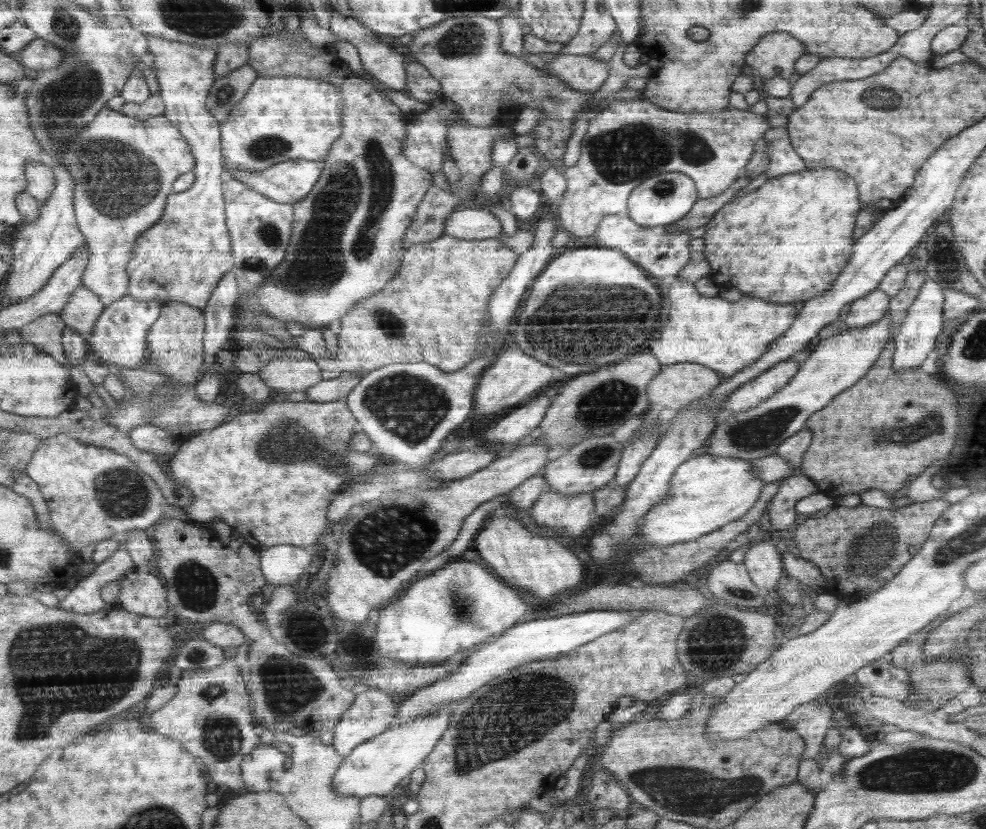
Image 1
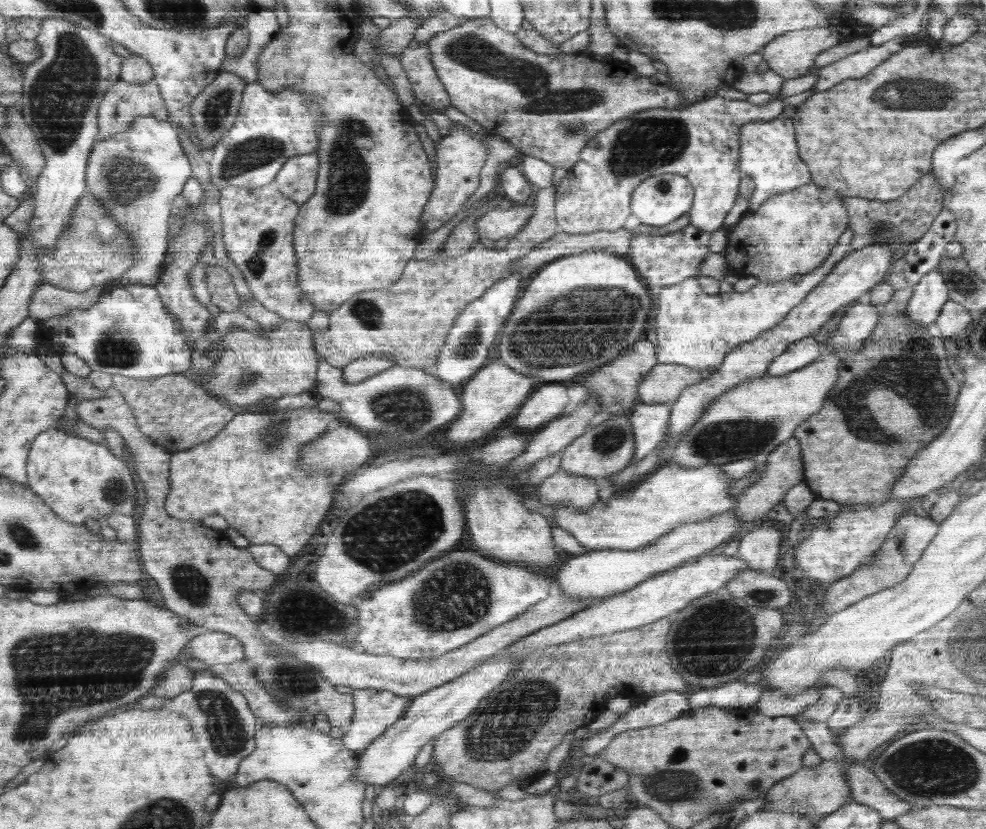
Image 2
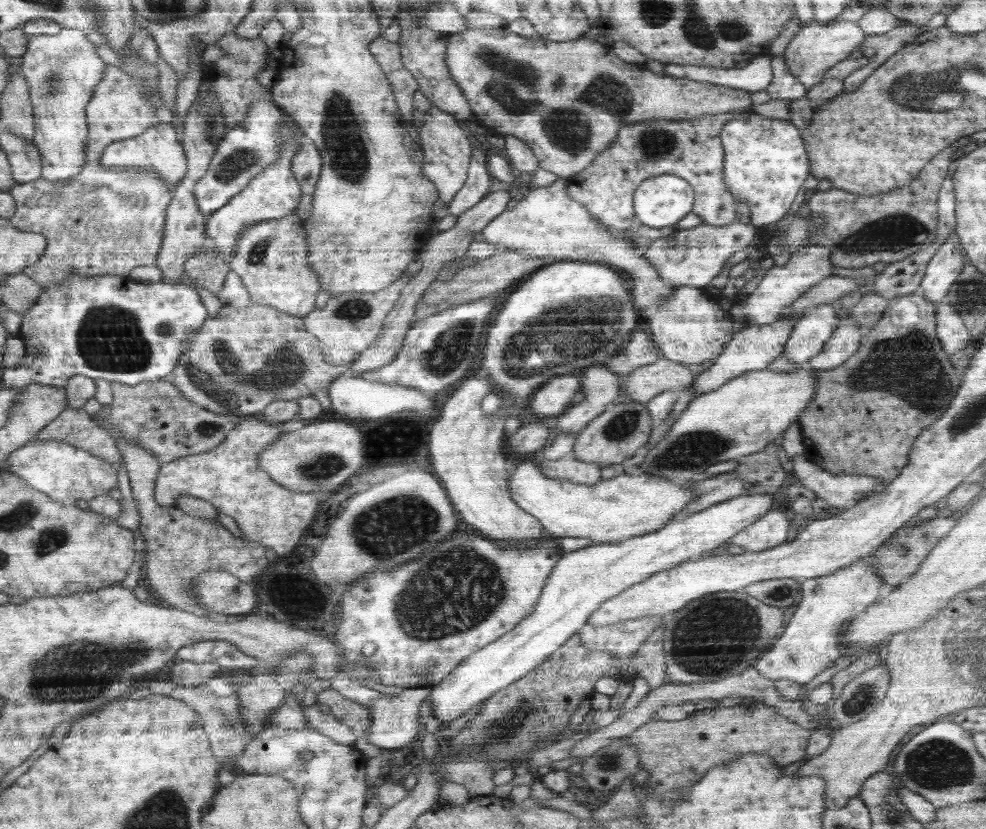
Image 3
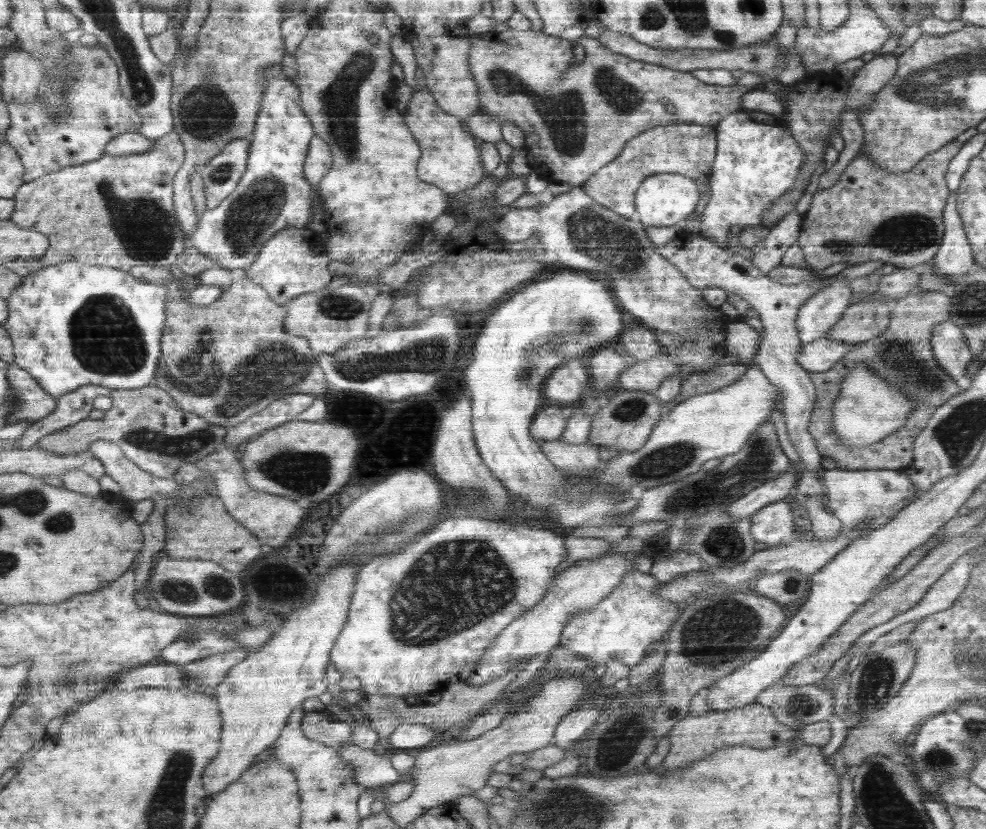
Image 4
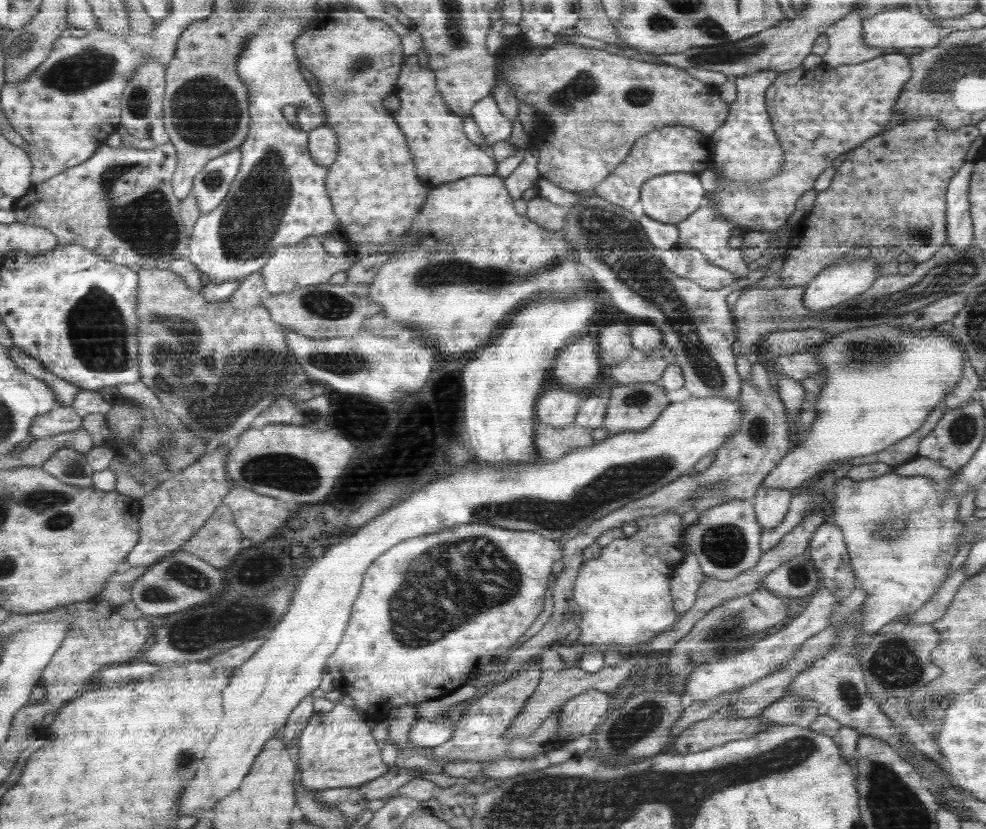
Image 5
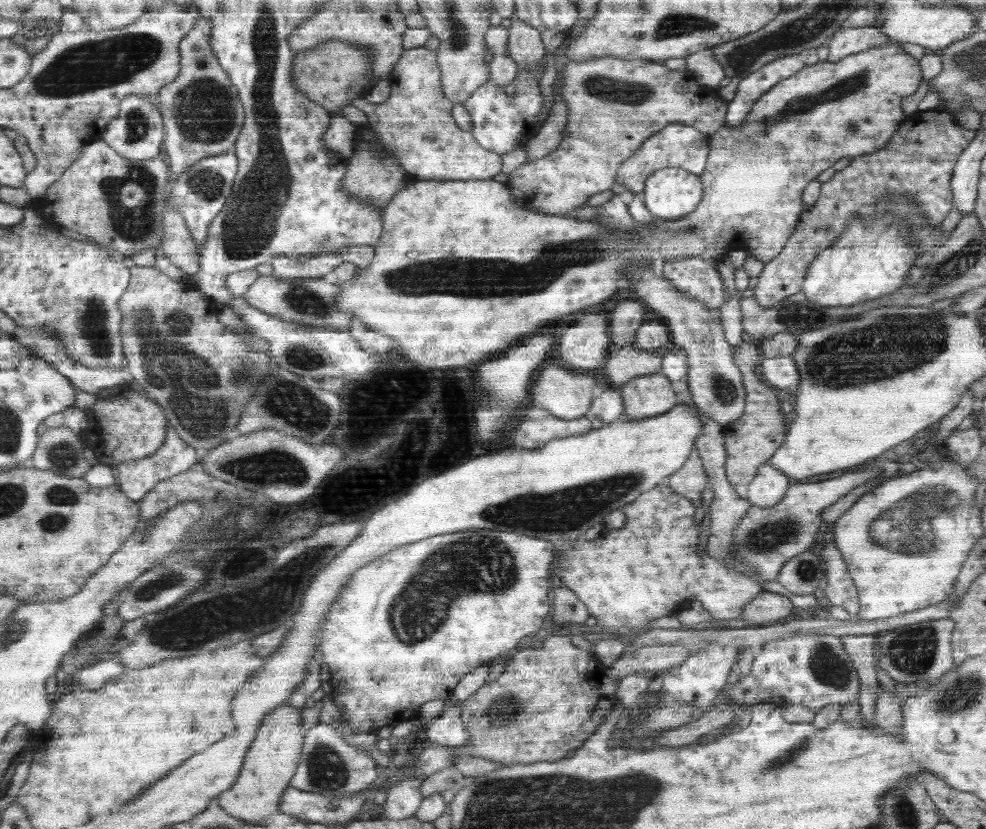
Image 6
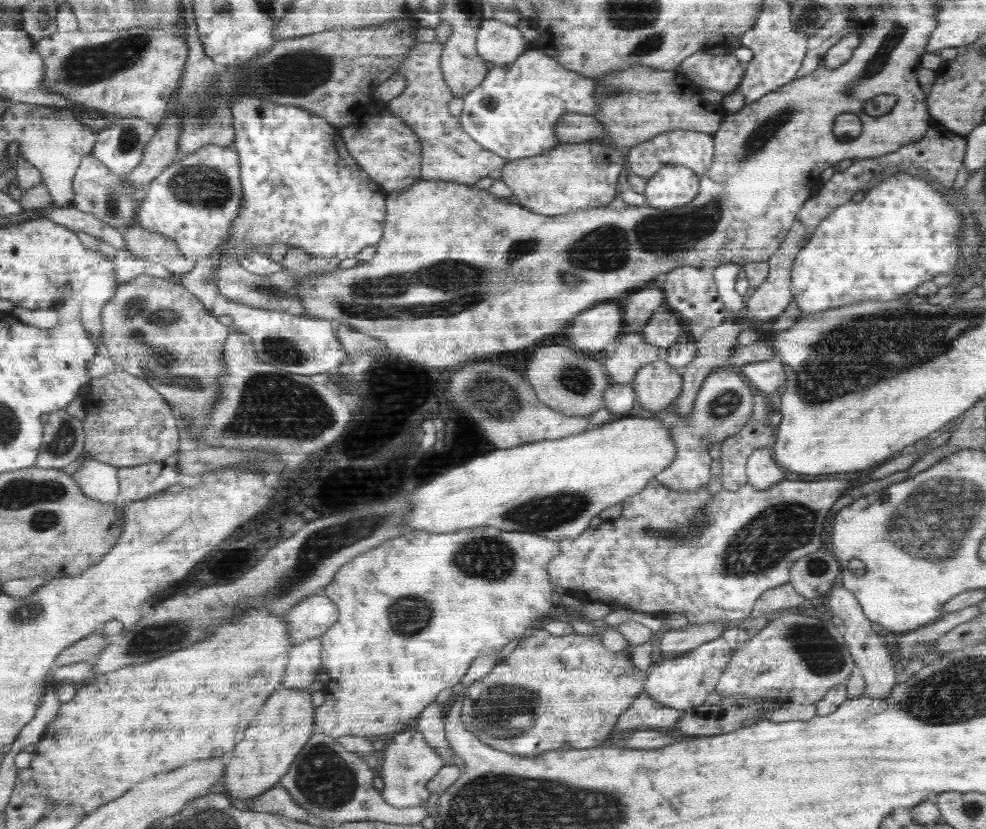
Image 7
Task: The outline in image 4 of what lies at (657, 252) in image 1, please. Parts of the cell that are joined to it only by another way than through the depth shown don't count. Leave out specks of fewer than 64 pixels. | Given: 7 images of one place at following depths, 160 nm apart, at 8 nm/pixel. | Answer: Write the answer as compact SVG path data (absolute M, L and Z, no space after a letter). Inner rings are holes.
M682 234L681 236L676 236L676 238L671 240L668 244L657 247L656 251L658 251L658 254L666 259L666 261L674 265L676 269L686 277L686 281L691 283L693 287L699 287L700 289L716 287L723 288L728 292L732 291L738 295L738 297L746 300L748 306L758 313L762 322L762 328L764 328L764 338L759 342L759 350L758 354L755 356L754 365L767 376L768 380L775 384L775 387L780 392L780 398L782 398L780 408L785 418L788 440L790 440L791 445L794 446L794 450L799 454L800 462L802 462L800 468L806 471L806 475L803 475L799 480L799 485L796 486L798 492L796 492L796 497L793 500L793 506L797 508L803 507L809 511L809 519L811 520L812 527L810 534L812 534L812 537L815 539L834 538L838 533L842 532L843 526L841 520L830 513L824 506L824 486L818 472L826 463L825 459L823 459L818 450L816 450L814 438L812 438L807 429L809 418L813 411L813 404L815 403L816 387L809 378L810 373L796 362L796 356L799 355L799 350L803 343L799 340L798 330L795 326L800 308L804 305L804 302L810 300L810 298L816 295L816 292L821 290L821 288L826 288L831 283L824 281L823 278L820 282L820 277L818 278L818 282L815 279L813 281L802 281L796 285L784 285L772 281L759 268L756 268L752 260L746 259L744 255L725 251L718 243L697 237L696 235Z

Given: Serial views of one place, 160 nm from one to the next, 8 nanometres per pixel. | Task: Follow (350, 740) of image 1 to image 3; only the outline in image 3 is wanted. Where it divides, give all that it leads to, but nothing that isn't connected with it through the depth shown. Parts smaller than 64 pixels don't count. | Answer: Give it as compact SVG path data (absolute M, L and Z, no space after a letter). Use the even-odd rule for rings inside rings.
M337 673L337 676L332 678L331 681L331 688L341 693L343 697L367 706L371 723L364 735L370 744L387 752L390 749L402 748L409 742L415 743L414 738L416 738L419 730L419 712L423 701L431 693L432 687L409 688L404 689L400 694L389 695L363 686L346 676L340 676L340 673Z

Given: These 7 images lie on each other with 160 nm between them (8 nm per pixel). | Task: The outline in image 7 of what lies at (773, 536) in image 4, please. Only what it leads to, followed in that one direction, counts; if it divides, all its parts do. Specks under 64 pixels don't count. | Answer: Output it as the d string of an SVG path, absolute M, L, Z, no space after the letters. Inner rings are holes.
M759 448L751 454L746 463L747 482L760 489L771 486L789 477L788 472L775 462L772 448Z

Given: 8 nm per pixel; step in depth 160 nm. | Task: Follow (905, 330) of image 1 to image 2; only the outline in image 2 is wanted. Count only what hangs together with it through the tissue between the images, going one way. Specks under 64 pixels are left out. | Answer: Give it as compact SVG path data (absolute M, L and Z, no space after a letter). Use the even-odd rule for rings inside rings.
M935 268L925 274L913 290L908 317L912 323L916 323L916 327L933 330L944 304L950 300L950 289L944 274Z

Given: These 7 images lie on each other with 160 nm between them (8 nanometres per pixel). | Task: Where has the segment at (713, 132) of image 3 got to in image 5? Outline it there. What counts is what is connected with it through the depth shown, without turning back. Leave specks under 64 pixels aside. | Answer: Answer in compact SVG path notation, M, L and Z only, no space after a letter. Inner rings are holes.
M668 125L654 129L635 142L634 148L602 183L592 189L594 196L626 209L640 199L642 186L652 177L672 172L701 173L711 168L715 156L715 143L711 135L697 131L693 126Z

